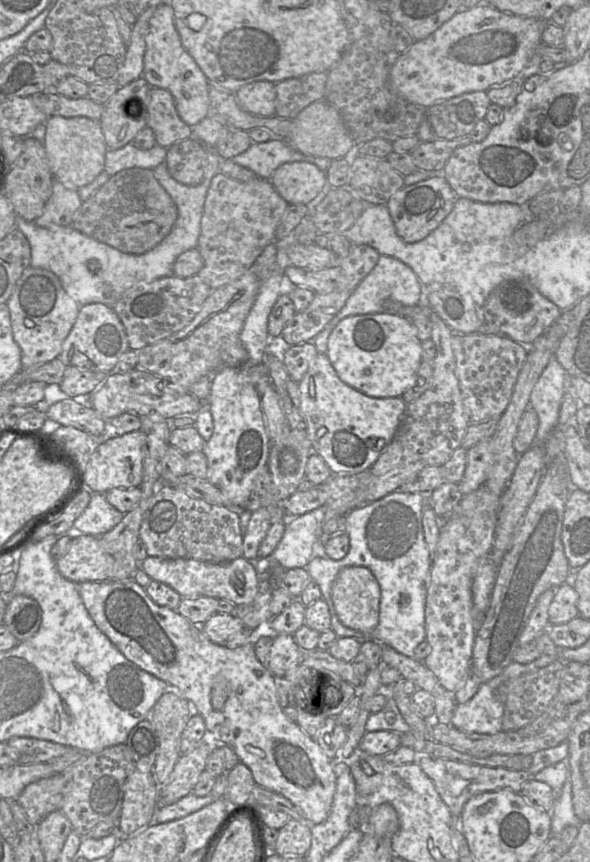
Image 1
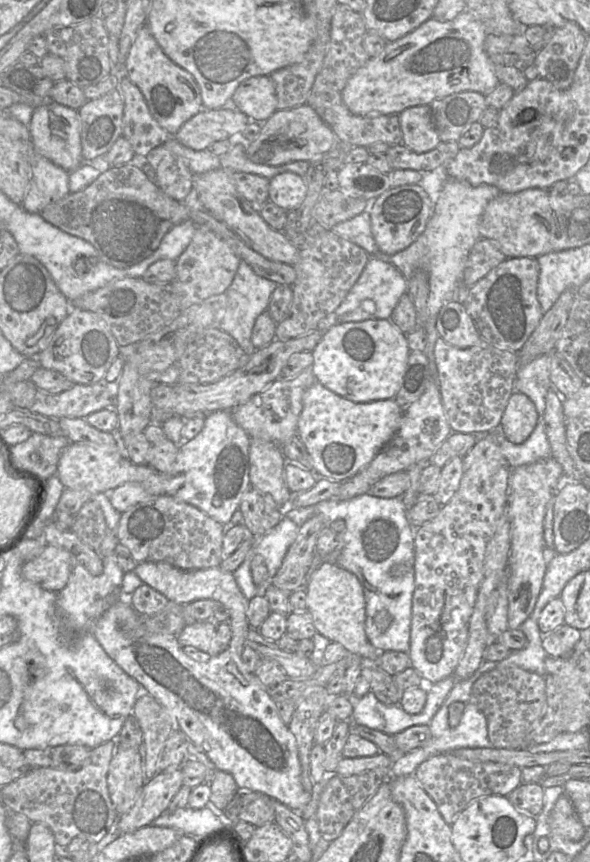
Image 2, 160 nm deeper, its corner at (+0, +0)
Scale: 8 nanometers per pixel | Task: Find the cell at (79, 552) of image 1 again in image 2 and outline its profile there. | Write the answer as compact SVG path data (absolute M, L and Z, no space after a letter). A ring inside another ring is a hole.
M46 545L38 557L23 563L21 575L43 589L59 592L66 586L73 567L74 560L67 550Z

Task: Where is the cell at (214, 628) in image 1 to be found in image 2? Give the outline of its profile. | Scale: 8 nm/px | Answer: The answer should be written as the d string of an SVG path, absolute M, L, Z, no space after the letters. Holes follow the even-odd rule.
M214 620L197 621L187 625L176 637L182 647L194 647L210 657L226 650L231 639L231 637L221 637L218 634L217 623Z

